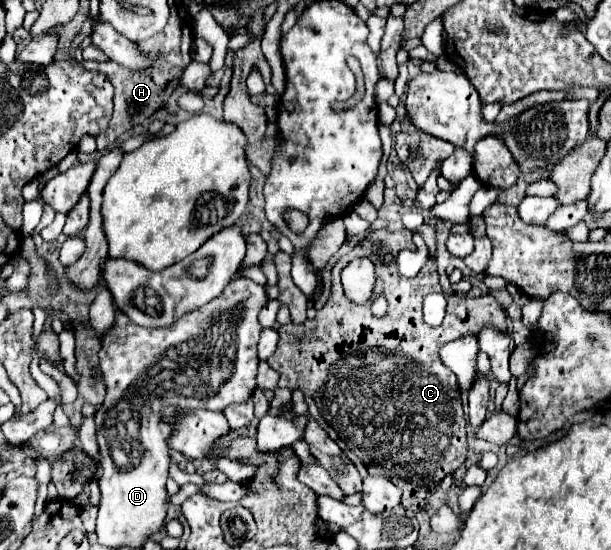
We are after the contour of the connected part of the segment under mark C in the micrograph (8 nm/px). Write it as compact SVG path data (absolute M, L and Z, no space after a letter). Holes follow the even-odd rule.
M377 230L377 232L371 232L371 234L369 234L361 244L357 244L357 246L355 246L347 256L343 256L343 258L335 264L335 268L333 268L333 288L331 288L331 298L329 298L329 302L327 302L327 304L317 312L317 318L315 318L315 320L307 320L307 322L301 324L301 326L297 326L297 324L283 324L283 326L279 328L279 344L277 344L275 352L269 356L267 362L269 362L269 366L271 366L275 372L279 372L279 386L281 386L281 388L291 388L291 390L301 388L305 396L311 396L311 398L315 400L315 404L317 404L321 416L325 418L325 422L327 422L327 424L337 432L337 436L347 444L347 448L363 460L363 464L367 466L369 474L385 472L385 474L389 474L389 476L397 476L397 484L399 484L399 488L403 490L405 510L419 512L419 510L429 502L429 498L433 496L437 484L439 484L447 474L451 474L453 470L457 470L457 468L467 460L465 414L463 414L463 404L461 404L461 396L459 396L459 388L457 388L457 378L455 378L455 374L453 374L445 364L441 364L441 360L439 360L439 348L441 348L443 344L451 342L451 340L457 340L459 336L469 334L469 332L473 332L478 336L479 332L481 332L487 324L493 324L495 328L507 332L507 324L505 324L505 312L503 312L501 304L499 304L491 294L483 294L483 296L479 296L479 298L457 298L457 296L453 296L453 294L445 294L445 298L447 298L447 316L445 316L445 320L443 320L437 328L427 326L425 320L423 320L423 312L421 312L423 298L425 298L427 294L431 294L431 292L441 292L441 294L443 294L443 288L441 288L441 284L439 284L437 268L435 268L433 262L429 262L427 266L423 266L415 278L405 278L405 276L399 274L399 270L397 270L397 254L399 254L401 250L405 250L405 248L413 248L413 232L411 232L411 230L397 230L397 232ZM357 256L367 256L367 258L375 264L377 284L375 284L375 290L373 290L373 298L377 298L377 296L381 294L381 296L387 298L387 304L389 304L385 316L381 316L381 318L373 316L369 304L367 304L367 306L359 306L359 304L347 300L345 294L343 294L341 270L349 264L351 258L357 258Z

